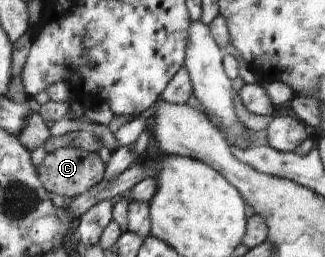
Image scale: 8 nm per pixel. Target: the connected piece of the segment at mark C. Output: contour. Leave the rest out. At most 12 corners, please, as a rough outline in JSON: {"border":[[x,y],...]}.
{"border":[[57,148],[37,171],[49,191],[77,198],[104,179],[97,152]]}

